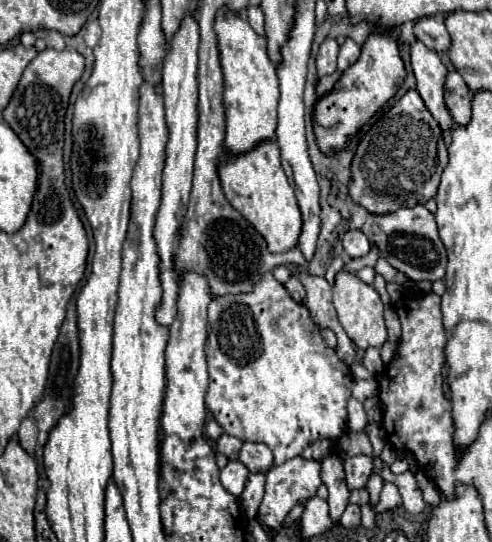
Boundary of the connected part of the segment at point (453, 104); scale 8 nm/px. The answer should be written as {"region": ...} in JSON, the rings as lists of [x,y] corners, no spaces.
{"region":[[[450,71],[446,75],[446,85],[444,85],[444,101],[446,107],[458,125],[466,125],[470,121],[470,101],[472,101],[472,91],[464,83],[462,75],[458,71]]]}

